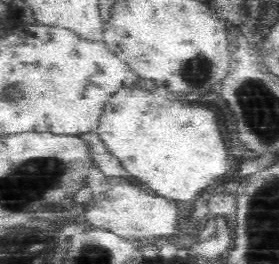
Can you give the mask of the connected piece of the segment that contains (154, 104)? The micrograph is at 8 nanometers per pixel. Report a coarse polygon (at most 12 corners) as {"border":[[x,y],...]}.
{"border":[[126,88],[96,131],[134,178],[195,200],[230,170],[218,114]]}

